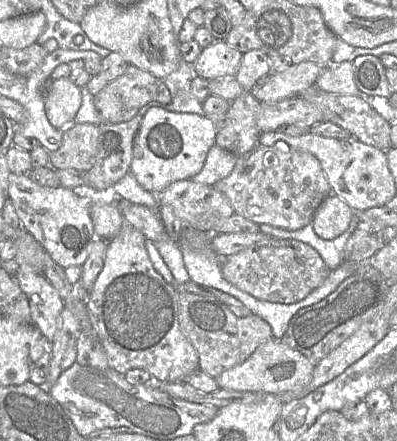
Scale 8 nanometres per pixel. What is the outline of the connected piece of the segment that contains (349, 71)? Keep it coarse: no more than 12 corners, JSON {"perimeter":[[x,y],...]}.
{"perimeter":[[353,62],[325,67],[315,84],[326,92],[361,97],[373,108],[380,101],[355,84]]}

